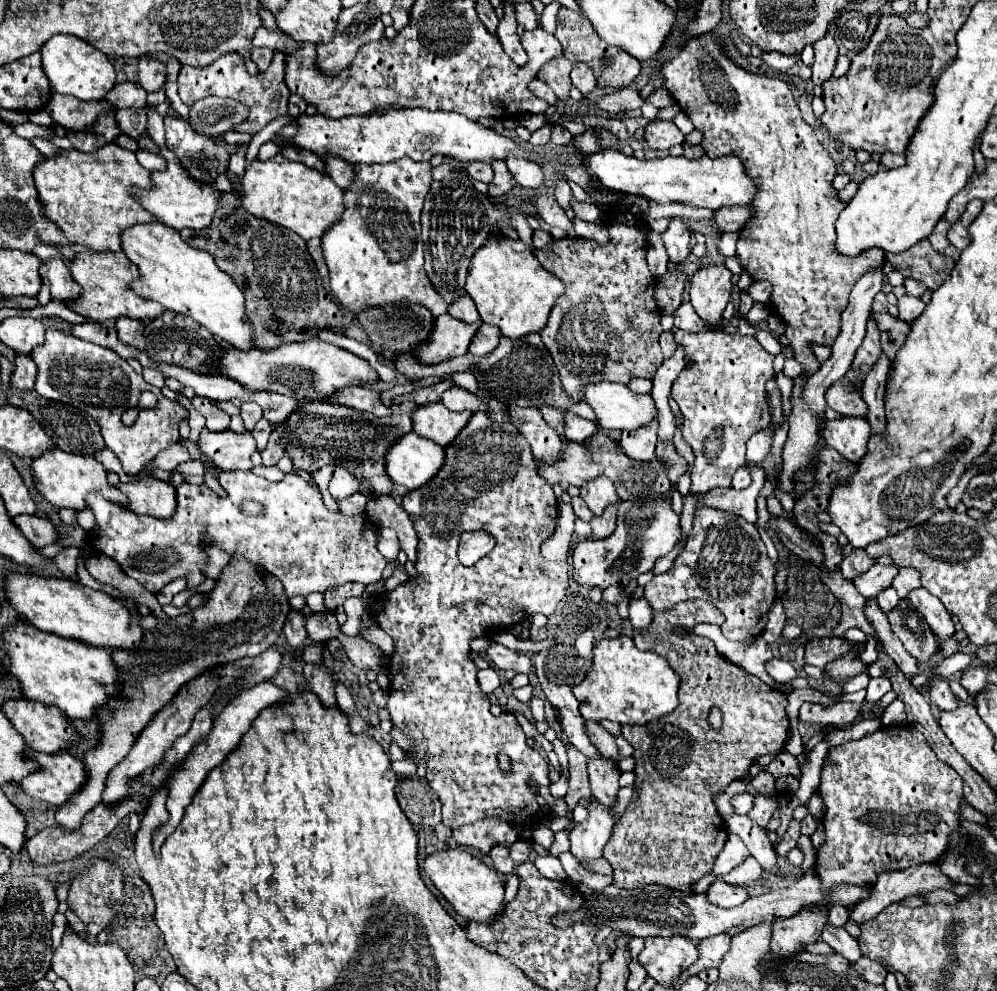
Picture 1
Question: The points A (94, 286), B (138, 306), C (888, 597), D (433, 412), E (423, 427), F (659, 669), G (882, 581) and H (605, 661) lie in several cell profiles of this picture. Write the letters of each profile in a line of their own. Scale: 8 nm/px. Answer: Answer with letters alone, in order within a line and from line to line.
A B
C
D E
F H
G

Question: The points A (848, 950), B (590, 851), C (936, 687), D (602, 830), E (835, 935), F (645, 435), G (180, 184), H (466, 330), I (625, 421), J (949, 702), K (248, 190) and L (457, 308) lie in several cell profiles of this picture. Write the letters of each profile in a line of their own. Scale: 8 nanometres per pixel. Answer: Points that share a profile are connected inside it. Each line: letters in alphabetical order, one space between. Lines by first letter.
A E
B D
C J
F
G
H
I
K
L

